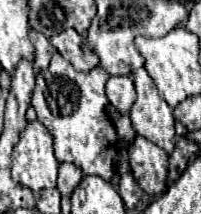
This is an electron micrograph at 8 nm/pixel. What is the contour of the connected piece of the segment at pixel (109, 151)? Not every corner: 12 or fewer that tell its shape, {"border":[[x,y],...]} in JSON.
{"border":[[60,53],[32,107],[56,159],[110,181],[118,135],[108,73]]}

